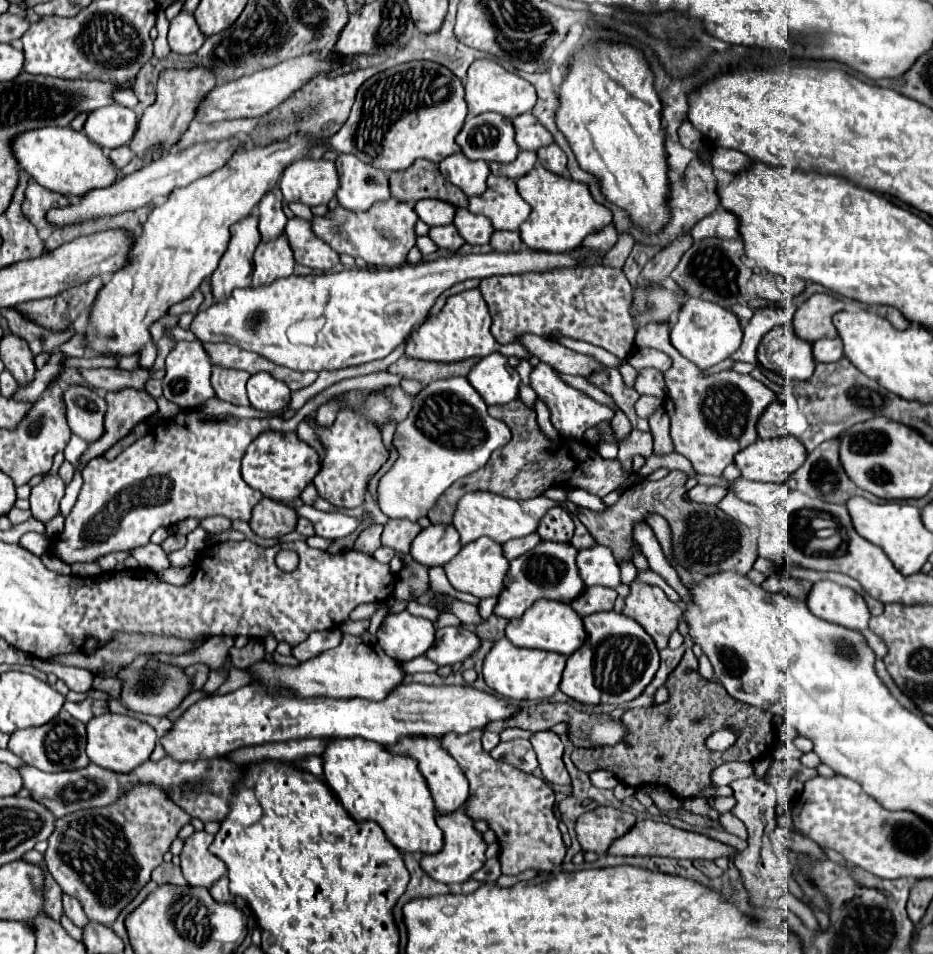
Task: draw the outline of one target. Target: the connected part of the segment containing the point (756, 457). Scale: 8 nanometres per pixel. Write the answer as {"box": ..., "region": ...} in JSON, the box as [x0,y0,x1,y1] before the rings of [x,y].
{"box":[734,436,806,482],"region":[[[794,436],[756,440],[734,456],[734,464],[746,480],[786,482],[806,460],[804,444]]]}

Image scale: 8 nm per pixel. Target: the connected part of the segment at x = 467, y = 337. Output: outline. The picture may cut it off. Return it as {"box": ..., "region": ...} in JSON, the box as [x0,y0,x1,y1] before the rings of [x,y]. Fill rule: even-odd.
{"box":[406,288,530,362],"region":[[[478,288],[464,290],[460,294],[454,294],[446,300],[446,306],[442,312],[434,318],[428,318],[422,326],[418,326],[410,336],[406,344],[406,356],[418,358],[418,360],[430,360],[430,362],[460,362],[466,358],[484,358],[488,354],[500,352],[504,356],[518,356],[518,358],[530,358],[526,348],[522,344],[498,344],[494,336],[490,336],[490,324],[492,318],[488,314],[486,302]]]}

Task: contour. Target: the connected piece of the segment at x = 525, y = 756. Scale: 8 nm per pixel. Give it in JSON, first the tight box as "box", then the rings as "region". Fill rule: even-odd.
{"box":[492,740,538,772],"region":[[[510,740],[510,742],[500,742],[492,752],[496,760],[508,762],[524,772],[534,772],[538,768],[536,754],[532,750],[530,740]]]}

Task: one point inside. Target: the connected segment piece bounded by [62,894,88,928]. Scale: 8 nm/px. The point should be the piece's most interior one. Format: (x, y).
(73, 910)

